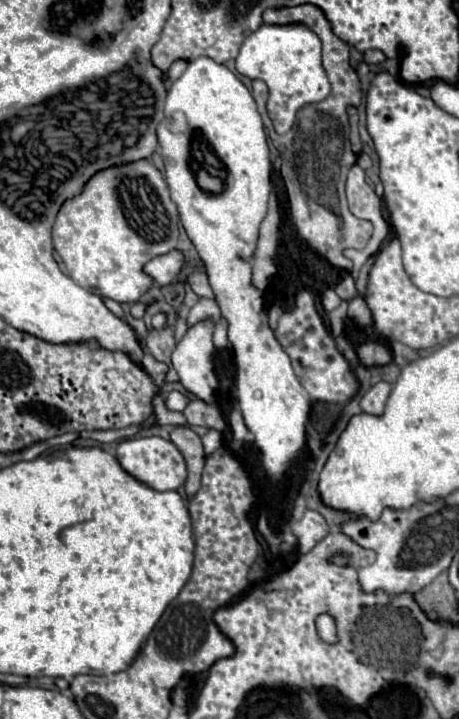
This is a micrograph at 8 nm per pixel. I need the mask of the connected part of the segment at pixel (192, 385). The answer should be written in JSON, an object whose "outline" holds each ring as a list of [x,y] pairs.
{"outline":[[[205,318],[205,320],[199,320],[197,324],[193,324],[183,340],[177,344],[175,352],[173,352],[173,366],[179,374],[179,380],[181,384],[185,386],[187,392],[195,394],[197,398],[205,400],[205,402],[215,402],[215,396],[217,396],[217,376],[215,376],[215,368],[213,368],[213,332],[215,332],[215,320],[213,318]]]}

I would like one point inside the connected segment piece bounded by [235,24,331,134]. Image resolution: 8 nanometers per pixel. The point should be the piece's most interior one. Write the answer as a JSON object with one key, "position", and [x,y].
{"position":[287,58]}

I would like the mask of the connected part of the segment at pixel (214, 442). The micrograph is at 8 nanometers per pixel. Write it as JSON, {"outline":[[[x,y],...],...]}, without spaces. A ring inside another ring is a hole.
{"outline":[[[209,428],[207,434],[203,436],[203,446],[205,446],[205,454],[209,456],[211,452],[215,452],[221,446],[221,432]]]}

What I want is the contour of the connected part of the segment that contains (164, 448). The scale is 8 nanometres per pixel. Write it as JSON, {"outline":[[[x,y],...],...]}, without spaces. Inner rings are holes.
{"outline":[[[147,436],[147,438],[131,438],[123,440],[117,446],[117,460],[119,464],[135,476],[139,482],[155,488],[155,490],[177,490],[187,480],[187,466],[181,456],[181,452],[175,448],[171,440],[159,438],[159,436]]]}

